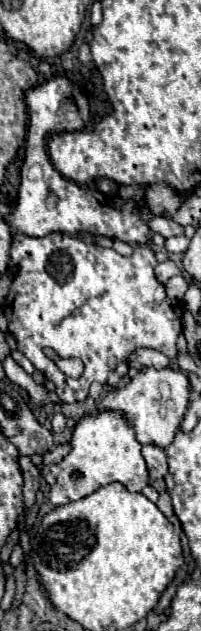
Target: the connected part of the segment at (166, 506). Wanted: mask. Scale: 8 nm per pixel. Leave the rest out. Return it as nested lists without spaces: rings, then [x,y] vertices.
[[[164,490],[160,492],[160,500],[156,502],[156,506],[160,508],[160,512],[166,516],[166,518],[172,518],[174,516],[174,510],[172,510],[172,502],[170,502],[170,494]]]

